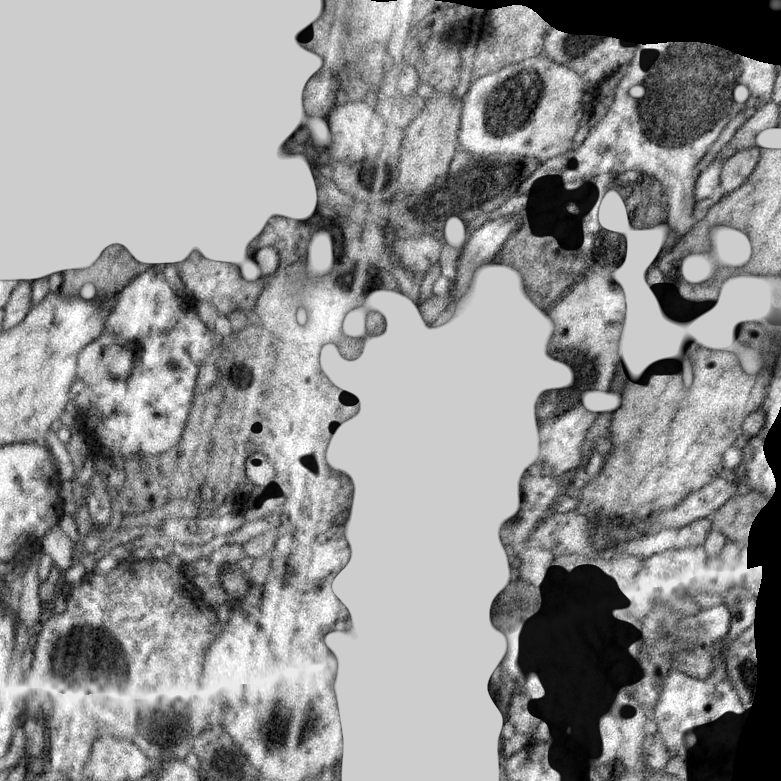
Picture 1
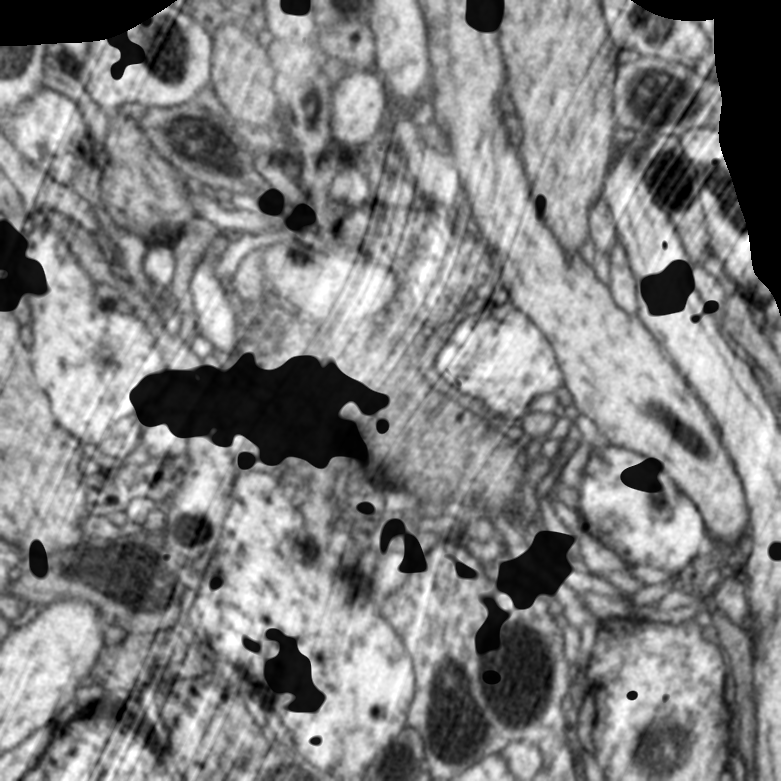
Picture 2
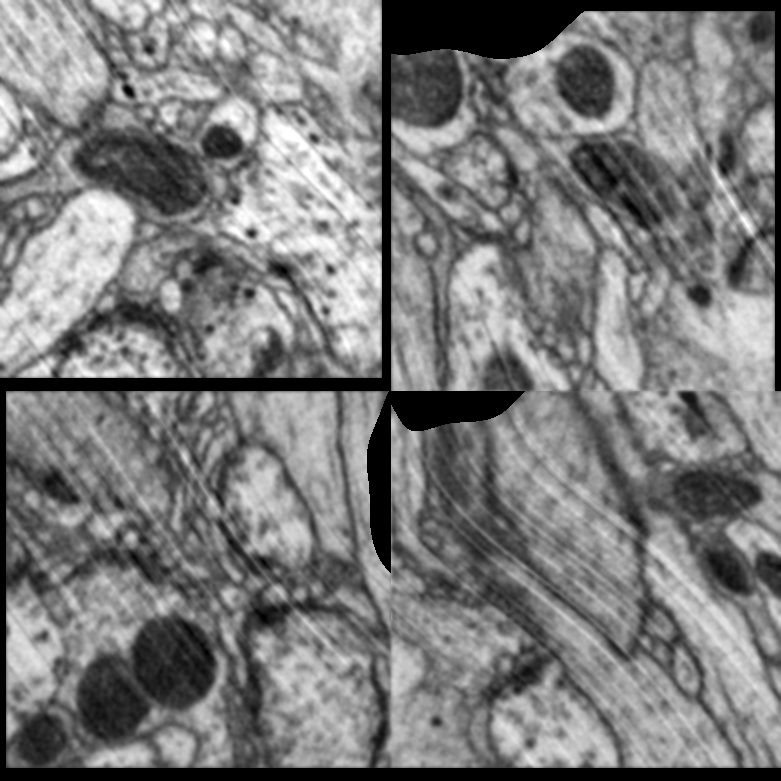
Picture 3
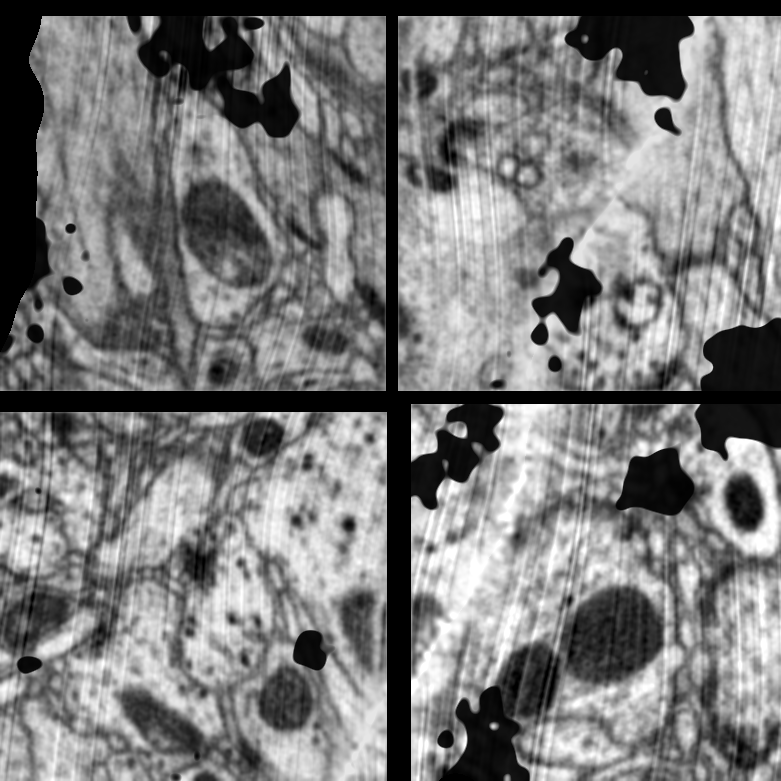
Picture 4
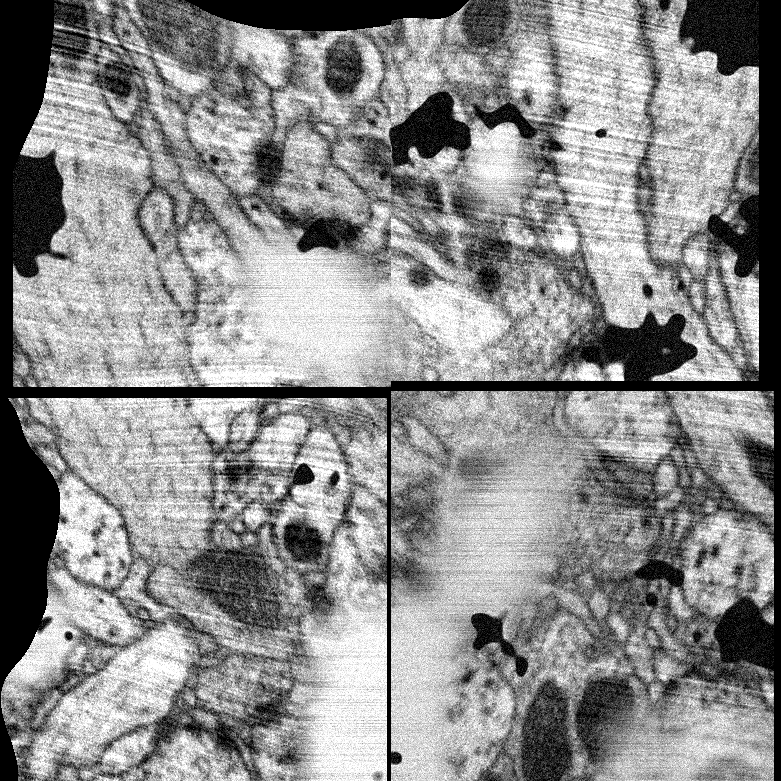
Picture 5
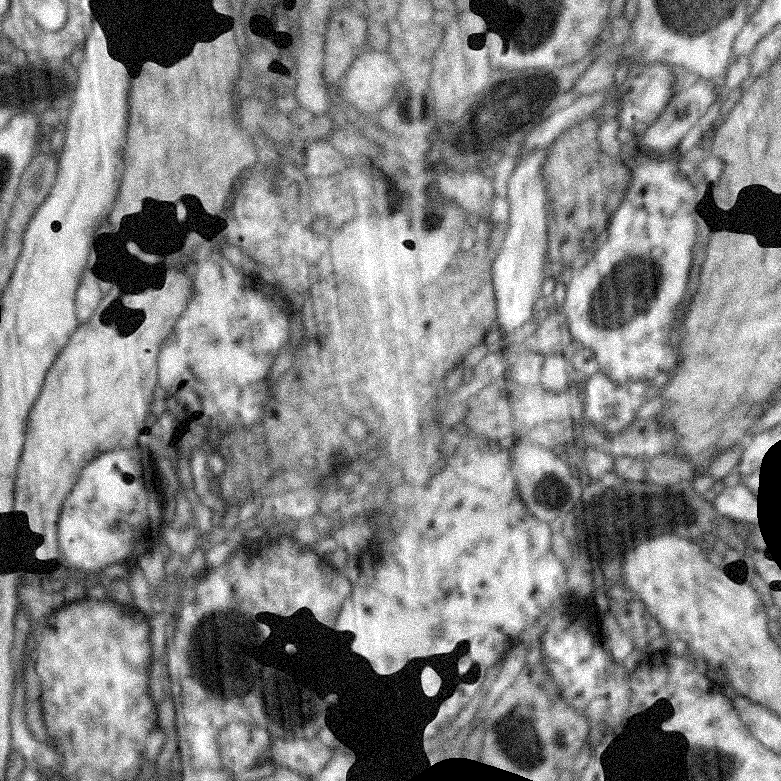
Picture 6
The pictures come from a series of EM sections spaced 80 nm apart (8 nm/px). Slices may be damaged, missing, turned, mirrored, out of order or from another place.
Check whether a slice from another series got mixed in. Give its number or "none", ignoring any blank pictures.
none

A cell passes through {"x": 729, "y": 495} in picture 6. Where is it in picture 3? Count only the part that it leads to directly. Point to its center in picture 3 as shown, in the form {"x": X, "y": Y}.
{"x": 30, "y": 151}

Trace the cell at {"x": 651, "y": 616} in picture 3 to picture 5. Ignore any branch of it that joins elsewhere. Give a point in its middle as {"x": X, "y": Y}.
{"x": 697, "y": 254}

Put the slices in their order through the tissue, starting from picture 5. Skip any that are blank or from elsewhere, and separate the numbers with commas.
5, 2, 3, 6, 1, 4

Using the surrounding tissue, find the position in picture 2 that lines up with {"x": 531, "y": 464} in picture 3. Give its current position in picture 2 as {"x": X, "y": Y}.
{"x": 528, "y": 35}

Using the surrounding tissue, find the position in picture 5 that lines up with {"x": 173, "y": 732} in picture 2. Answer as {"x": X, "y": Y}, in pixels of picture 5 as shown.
{"x": 269, "y": 766}

